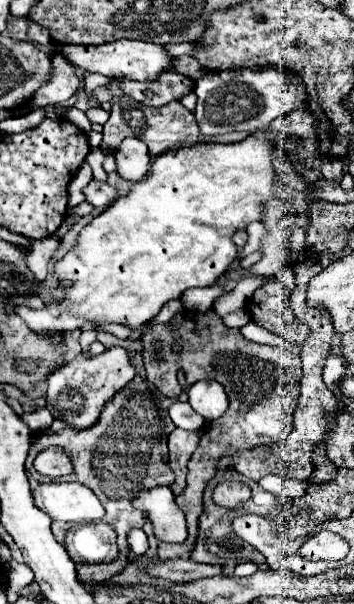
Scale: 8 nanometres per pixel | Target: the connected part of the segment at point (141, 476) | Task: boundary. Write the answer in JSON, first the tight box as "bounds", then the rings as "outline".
{"bounds":[27,323,187,587],"outline":[[[93,323],[93,329],[97,329],[97,339],[105,345],[105,347],[125,347],[131,363],[135,365],[135,379],[131,383],[125,385],[125,389],[121,389],[111,401],[105,403],[101,417],[95,425],[87,427],[87,429],[63,429],[61,433],[37,433],[33,437],[33,445],[31,445],[31,453],[27,457],[27,471],[29,475],[37,481],[37,483],[49,483],[51,479],[39,475],[33,466],[33,459],[37,457],[37,453],[41,449],[47,449],[49,445],[61,445],[63,449],[67,449],[69,453],[73,453],[73,465],[75,471],[67,477],[55,479],[61,482],[75,482],[89,487],[101,501],[101,505],[105,507],[107,515],[105,521],[109,525],[115,527],[117,533],[117,545],[119,545],[119,555],[115,561],[111,563],[95,563],[95,565],[87,565],[87,563],[79,563],[77,565],[77,579],[81,585],[85,587],[97,587],[103,585],[107,579],[115,577],[117,573],[121,573],[133,559],[133,551],[127,543],[127,533],[133,527],[143,527],[145,525],[145,513],[141,509],[137,509],[133,505],[133,499],[139,497],[141,491],[145,489],[153,489],[153,487],[161,487],[161,485],[173,485],[173,471],[169,469],[169,453],[167,453],[167,433],[171,433],[175,429],[175,423],[171,421],[171,417],[167,415],[167,409],[171,403],[175,401],[187,401],[187,382],[185,374],[182,370],[183,377],[177,373],[179,383],[185,388],[177,399],[169,399],[163,397],[153,385],[147,383],[147,377],[143,375],[145,367],[143,367],[143,343],[141,339],[119,339],[111,333],[99,331],[103,323]]]}

